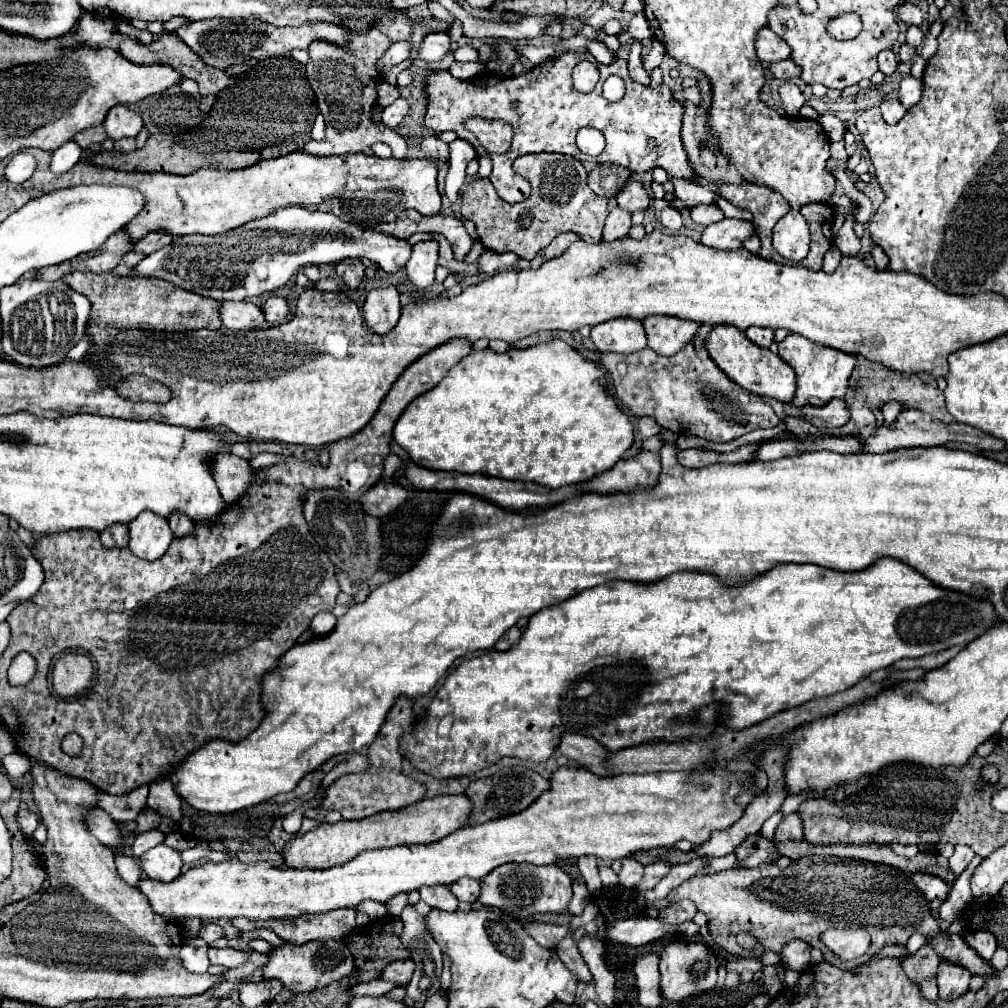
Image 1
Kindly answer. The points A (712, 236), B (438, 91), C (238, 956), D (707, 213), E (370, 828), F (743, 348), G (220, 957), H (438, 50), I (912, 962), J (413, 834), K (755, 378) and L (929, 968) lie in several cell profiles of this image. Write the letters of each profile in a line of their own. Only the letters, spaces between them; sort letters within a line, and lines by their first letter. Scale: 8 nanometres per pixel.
A
B
C G
D
E J
F K
H
I L

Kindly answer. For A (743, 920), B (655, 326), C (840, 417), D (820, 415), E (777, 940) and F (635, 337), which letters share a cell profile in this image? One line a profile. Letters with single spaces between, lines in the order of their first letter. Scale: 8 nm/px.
A E
B
C D
F

